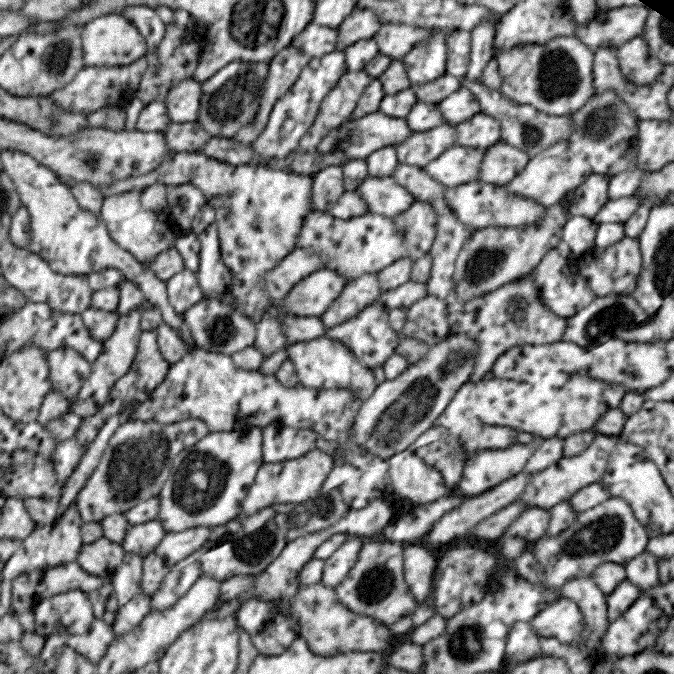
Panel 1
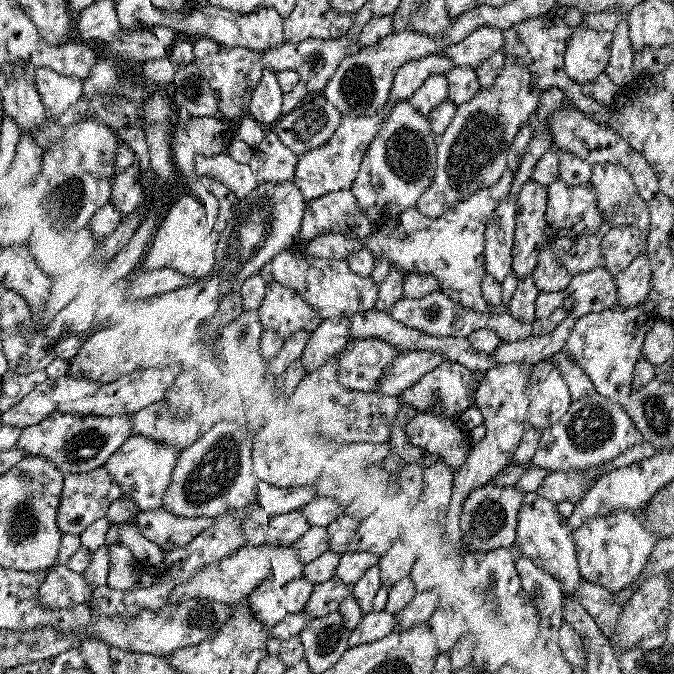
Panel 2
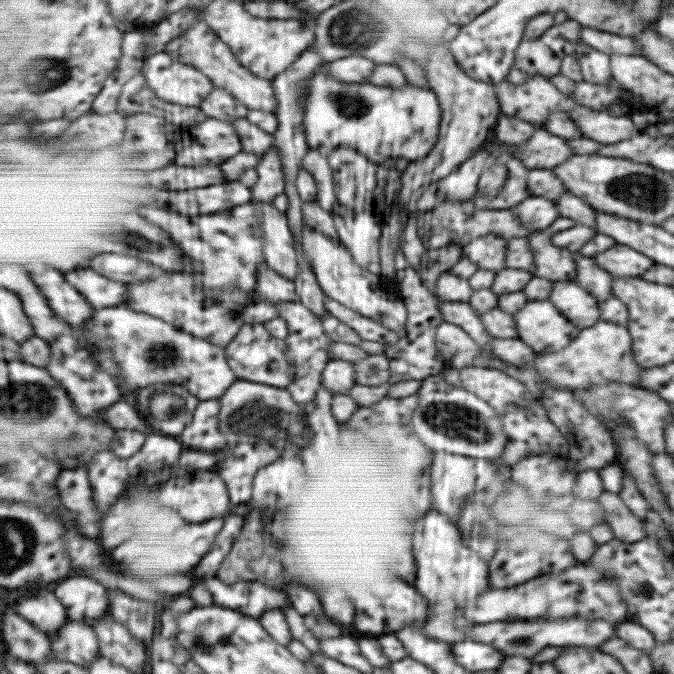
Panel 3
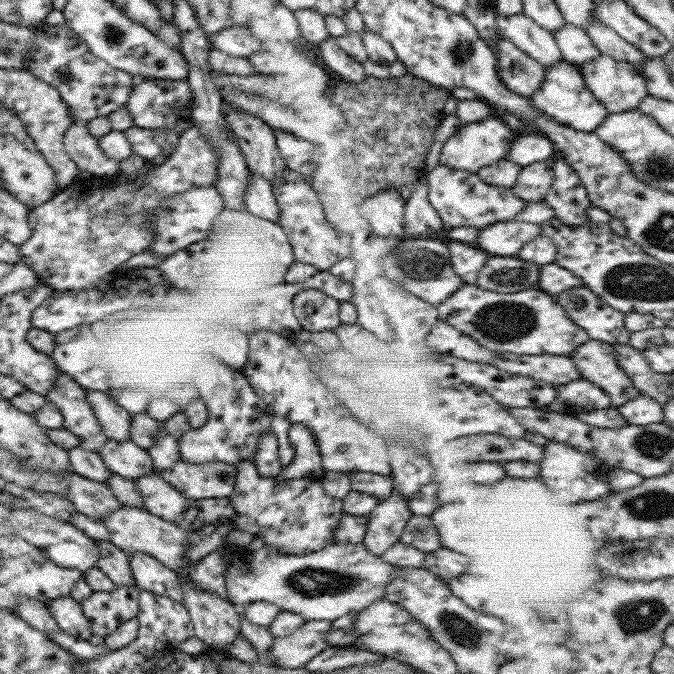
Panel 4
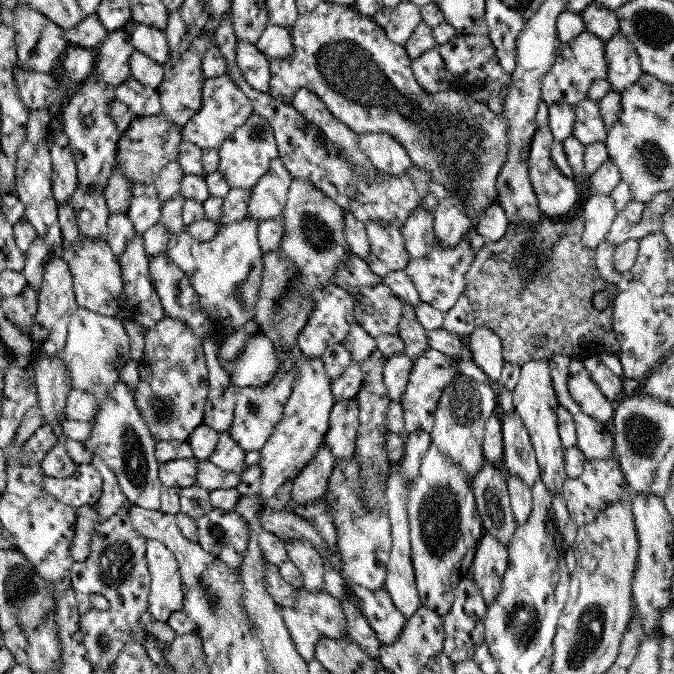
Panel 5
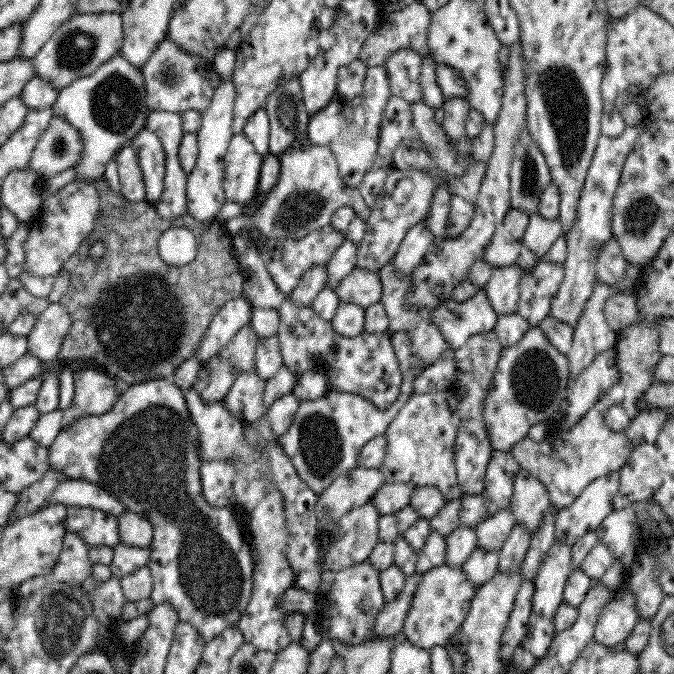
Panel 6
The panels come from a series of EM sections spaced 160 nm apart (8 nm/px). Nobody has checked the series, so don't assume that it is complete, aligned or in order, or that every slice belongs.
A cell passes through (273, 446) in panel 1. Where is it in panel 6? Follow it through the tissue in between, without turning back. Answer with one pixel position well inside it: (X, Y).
(286, 260)

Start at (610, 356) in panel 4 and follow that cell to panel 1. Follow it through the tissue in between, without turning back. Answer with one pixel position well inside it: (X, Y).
(174, 547)

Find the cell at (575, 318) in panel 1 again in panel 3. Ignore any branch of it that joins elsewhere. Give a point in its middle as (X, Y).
(451, 581)

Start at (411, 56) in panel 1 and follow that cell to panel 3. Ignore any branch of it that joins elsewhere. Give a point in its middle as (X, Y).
(617, 260)

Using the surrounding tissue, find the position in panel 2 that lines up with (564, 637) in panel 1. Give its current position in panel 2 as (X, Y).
(49, 82)

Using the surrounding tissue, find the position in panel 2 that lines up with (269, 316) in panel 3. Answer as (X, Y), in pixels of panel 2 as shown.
(375, 245)

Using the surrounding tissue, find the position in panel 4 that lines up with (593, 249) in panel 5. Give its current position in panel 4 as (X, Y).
(358, 64)

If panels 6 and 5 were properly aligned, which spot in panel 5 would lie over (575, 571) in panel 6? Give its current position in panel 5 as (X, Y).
(35, 265)

